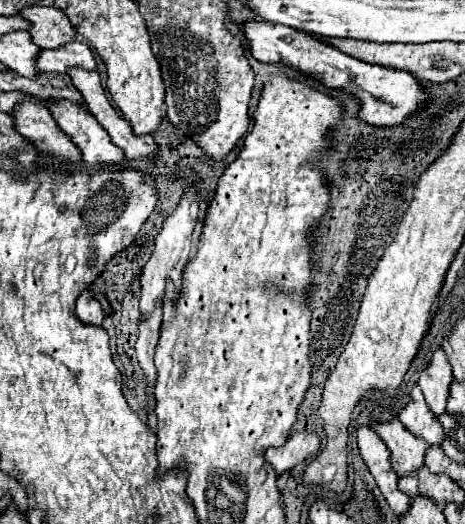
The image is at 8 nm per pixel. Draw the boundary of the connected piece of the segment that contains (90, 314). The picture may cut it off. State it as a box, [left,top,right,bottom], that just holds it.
[77,290,103,322]

